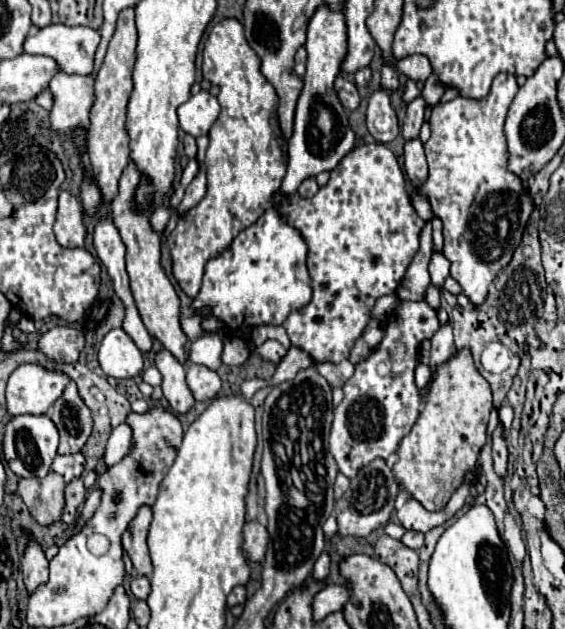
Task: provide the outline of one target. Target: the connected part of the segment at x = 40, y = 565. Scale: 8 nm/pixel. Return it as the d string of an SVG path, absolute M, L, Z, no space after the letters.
M29 545L29 549L23 555L23 581L29 593L45 585L45 577L49 577L47 565L49 561L45 559L43 549L39 545Z

